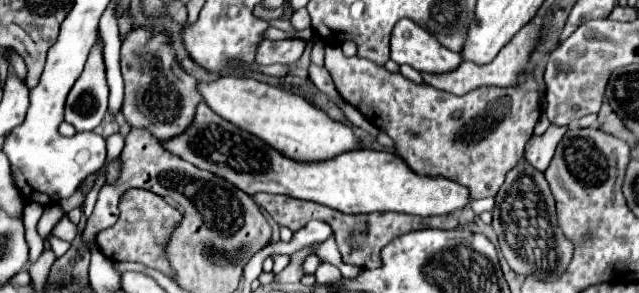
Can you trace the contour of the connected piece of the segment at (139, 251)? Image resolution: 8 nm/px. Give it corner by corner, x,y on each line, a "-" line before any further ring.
133,188
133,190
127,190
127,192
121,194
119,210
121,210
119,220
111,228
97,234
99,250
109,260
143,262
145,266
157,268
163,274
171,276
171,270
169,270
171,266
169,266
169,262
165,258
163,244
167,242
169,234
175,230
175,226
181,220
179,210
169,206
161,196
157,196
157,194
149,192
149,190
139,190
139,188

